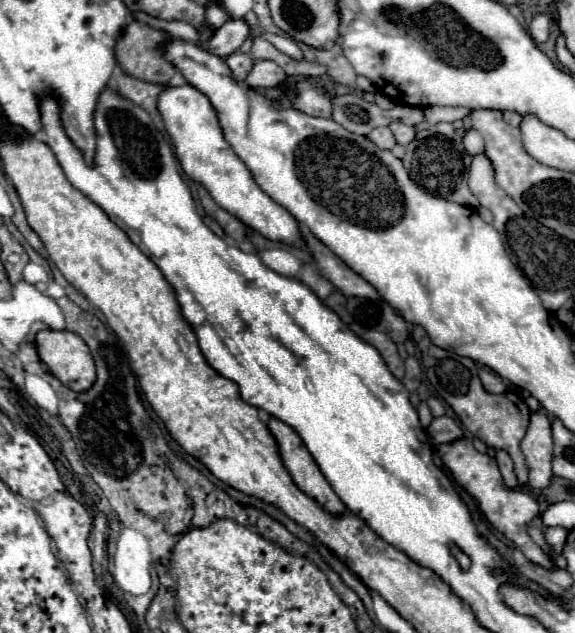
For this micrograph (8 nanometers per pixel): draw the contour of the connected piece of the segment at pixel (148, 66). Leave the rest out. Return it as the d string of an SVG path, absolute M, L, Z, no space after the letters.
M136 20L130 22L114 46L116 60L124 74L144 82L154 82L162 86L168 84L176 68L162 58L162 50L158 48L166 40L166 32L154 30Z

